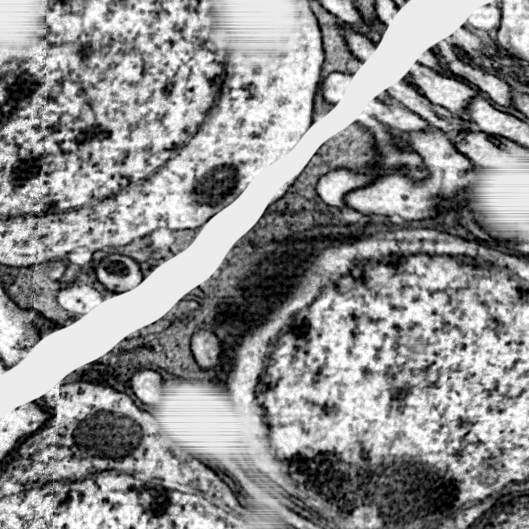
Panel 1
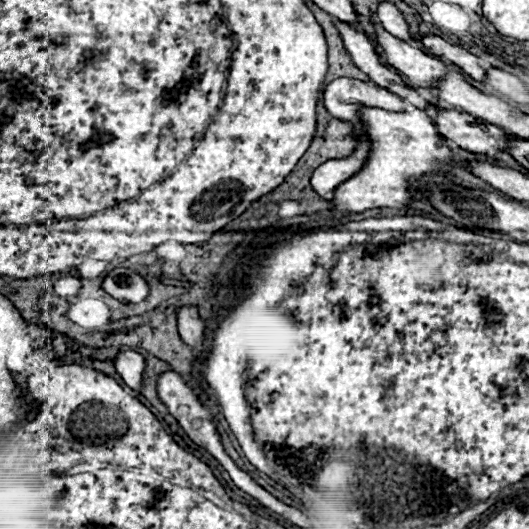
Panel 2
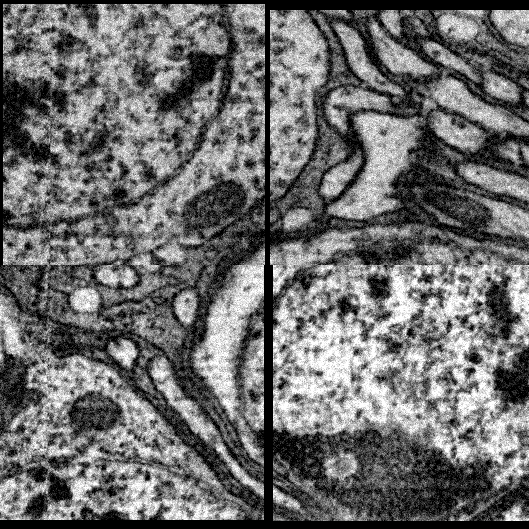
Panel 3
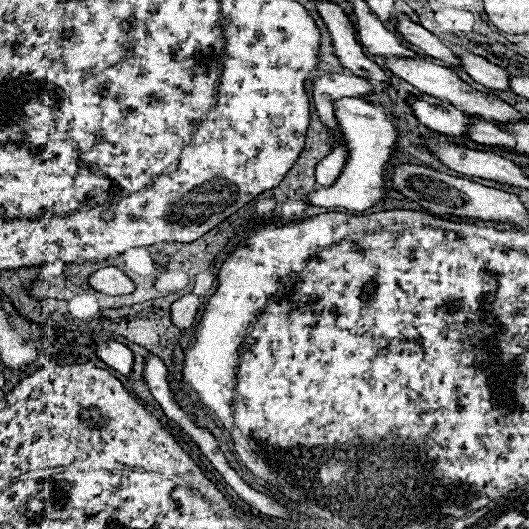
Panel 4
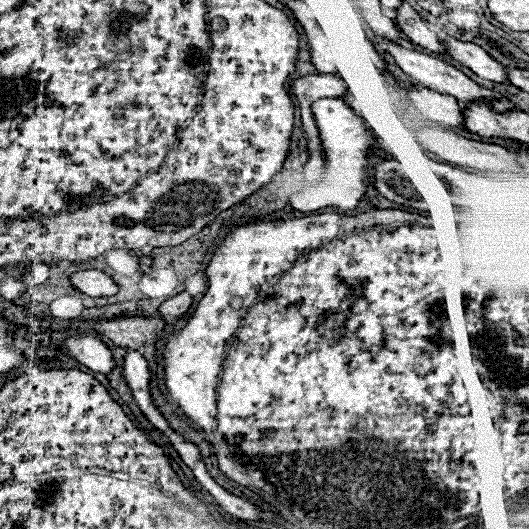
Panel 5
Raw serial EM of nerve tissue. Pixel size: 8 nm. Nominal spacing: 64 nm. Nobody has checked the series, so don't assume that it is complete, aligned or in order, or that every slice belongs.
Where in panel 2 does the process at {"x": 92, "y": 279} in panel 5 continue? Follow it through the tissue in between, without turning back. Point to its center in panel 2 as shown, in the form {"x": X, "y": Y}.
{"x": 126, "y": 286}

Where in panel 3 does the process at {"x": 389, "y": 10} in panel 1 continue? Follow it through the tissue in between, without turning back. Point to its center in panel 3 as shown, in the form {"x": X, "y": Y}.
{"x": 389, "y": 16}

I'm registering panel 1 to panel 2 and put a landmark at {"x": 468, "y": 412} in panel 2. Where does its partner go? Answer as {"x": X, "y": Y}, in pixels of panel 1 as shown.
{"x": 474, "y": 420}

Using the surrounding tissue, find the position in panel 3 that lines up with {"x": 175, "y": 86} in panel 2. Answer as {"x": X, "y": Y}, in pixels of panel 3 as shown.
{"x": 177, "y": 90}

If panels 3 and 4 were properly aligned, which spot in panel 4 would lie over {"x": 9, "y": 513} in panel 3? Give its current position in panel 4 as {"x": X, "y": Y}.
{"x": 10, "y": 522}

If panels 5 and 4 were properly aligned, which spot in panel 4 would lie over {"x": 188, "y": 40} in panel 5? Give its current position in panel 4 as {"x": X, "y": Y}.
{"x": 198, "y": 36}

